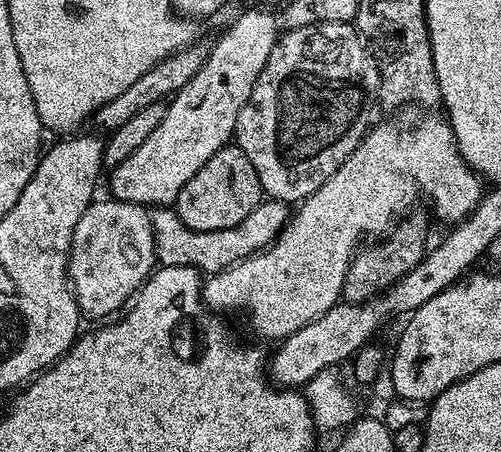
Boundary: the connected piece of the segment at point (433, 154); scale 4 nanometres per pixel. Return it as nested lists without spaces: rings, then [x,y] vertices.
[[[402,108],[393,116],[390,116],[387,122],[380,123],[381,121],[379,121],[377,124],[371,125],[366,135],[362,137],[362,143],[352,152],[352,156],[348,156],[348,160],[344,160],[344,164],[340,164],[340,168],[336,168],[336,172],[332,172],[332,176],[328,176],[328,180],[324,180],[324,184],[320,184],[320,188],[316,188],[316,192],[312,192],[312,196],[305,198],[297,209],[291,213],[286,226],[278,234],[278,239],[273,244],[267,246],[266,249],[261,250],[258,254],[248,256],[228,268],[224,268],[224,272],[209,275],[205,279],[202,287],[202,300],[207,307],[214,312],[222,312],[218,310],[239,310],[240,313],[247,314],[250,317],[250,326],[260,337],[281,340],[292,336],[292,332],[300,332],[300,328],[304,328],[304,324],[312,324],[312,320],[324,316],[324,312],[328,312],[333,306],[338,305],[342,298],[342,289],[346,287],[346,273],[350,267],[350,262],[359,247],[363,245],[362,238],[368,237],[369,234],[378,234],[374,236],[389,234],[398,225],[403,215],[411,209],[409,206],[417,198],[427,198],[434,205],[435,215],[433,214],[433,217],[435,219],[438,217],[440,221],[450,222],[449,224],[463,222],[478,207],[478,202],[481,201],[484,195],[484,182],[474,169],[466,163],[464,156],[458,150],[449,121],[441,113],[438,113],[439,115],[434,113],[438,112],[423,112],[418,108]]]

